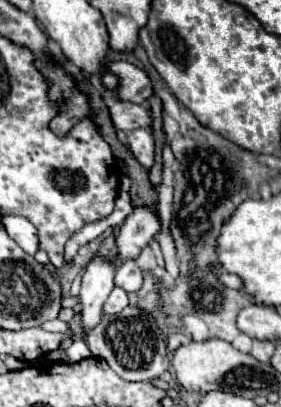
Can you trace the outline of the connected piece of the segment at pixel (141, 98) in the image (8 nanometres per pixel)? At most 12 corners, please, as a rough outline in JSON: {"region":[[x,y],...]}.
{"region":[[130,62],[108,68],[120,78],[120,90],[104,92],[134,104],[146,104],[152,82]]}

